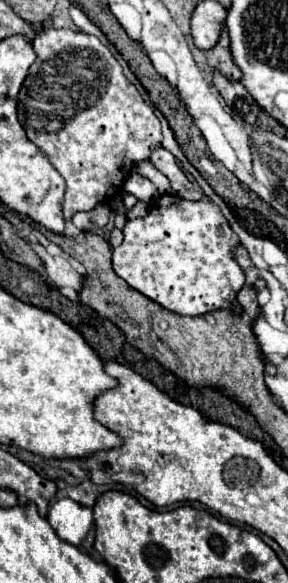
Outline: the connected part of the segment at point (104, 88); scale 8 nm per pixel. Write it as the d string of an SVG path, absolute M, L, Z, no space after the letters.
M33 26L33 30L37 60L31 64L29 74L21 86L17 114L29 140L39 146L39 150L63 176L67 184L63 216L65 220L71 220L75 212L93 210L99 202L107 202L121 192L123 182L133 172L135 164L147 160L151 152L161 146L161 124L153 108L145 104L139 90L123 76L115 56L95 36L69 28L37 30Z

